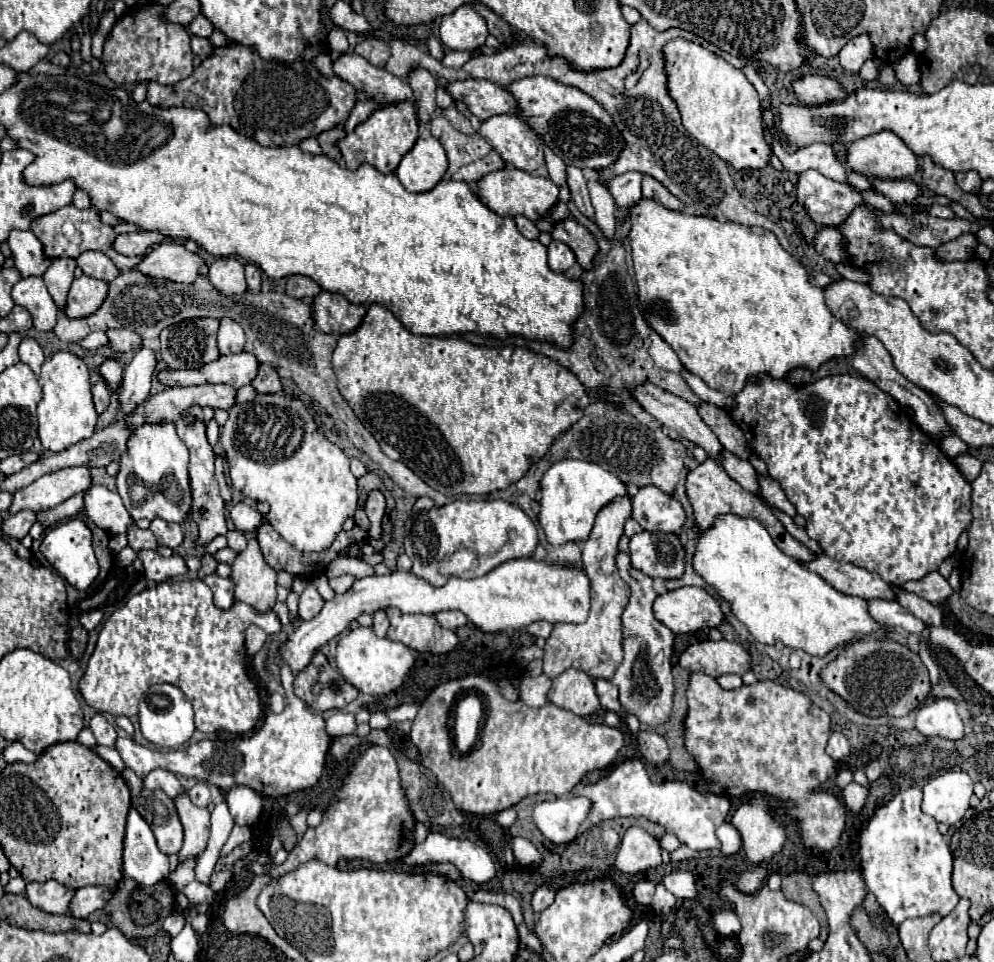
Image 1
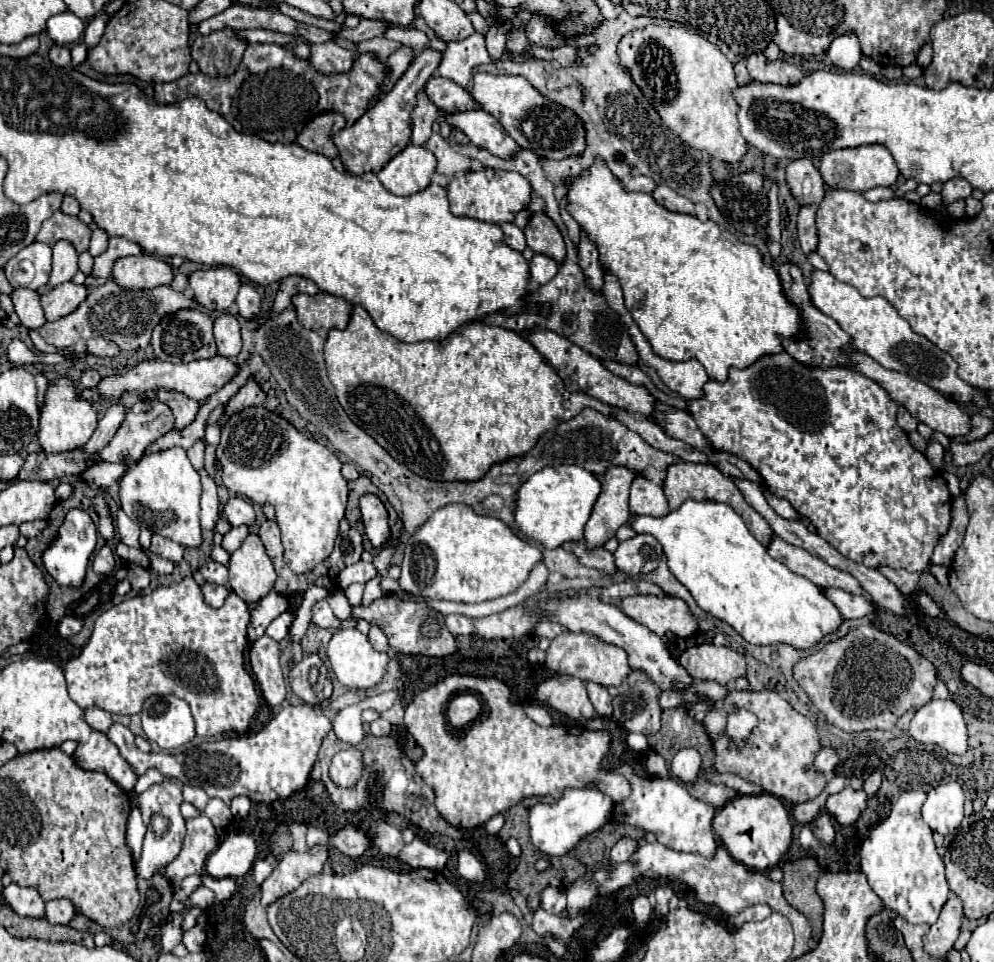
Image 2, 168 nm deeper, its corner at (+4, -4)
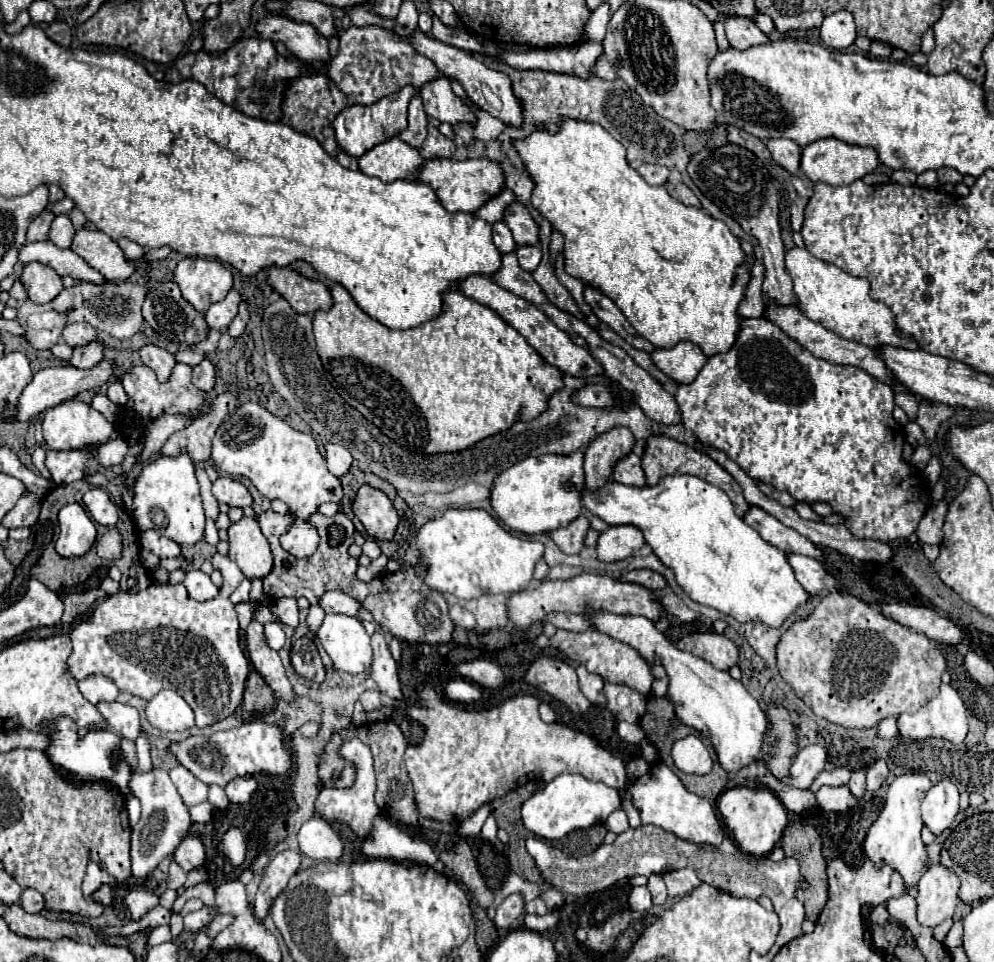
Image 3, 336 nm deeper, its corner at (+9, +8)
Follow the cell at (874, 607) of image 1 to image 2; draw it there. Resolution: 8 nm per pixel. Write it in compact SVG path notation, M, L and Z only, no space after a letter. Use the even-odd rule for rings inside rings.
M826 588L824 592L834 602L834 606L842 612L842 616L848 620L864 618L864 616L876 612L876 604L866 596L854 596L840 588Z

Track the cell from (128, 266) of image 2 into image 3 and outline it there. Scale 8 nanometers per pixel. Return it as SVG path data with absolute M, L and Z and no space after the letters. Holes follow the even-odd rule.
M77 230L71 250L79 254L91 268L101 272L109 282L125 280L135 272L135 268L125 260L119 244L99 230Z

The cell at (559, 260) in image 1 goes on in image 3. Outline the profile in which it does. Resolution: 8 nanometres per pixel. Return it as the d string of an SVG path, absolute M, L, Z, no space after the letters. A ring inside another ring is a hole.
M519 246L517 248L519 266L527 272L533 272L541 262L541 250L537 246Z

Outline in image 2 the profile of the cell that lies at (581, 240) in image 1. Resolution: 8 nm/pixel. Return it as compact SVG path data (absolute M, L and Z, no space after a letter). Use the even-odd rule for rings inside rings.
M532 214L530 224L524 228L524 234L528 248L532 248L536 254L550 256L556 262L566 260L566 244L562 240L562 234L546 214Z

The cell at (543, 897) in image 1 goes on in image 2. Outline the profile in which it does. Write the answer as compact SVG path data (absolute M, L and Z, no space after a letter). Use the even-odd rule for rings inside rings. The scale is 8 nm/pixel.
M544 888L540 892L540 908L544 908L550 914L558 914L566 908L566 892L562 888Z

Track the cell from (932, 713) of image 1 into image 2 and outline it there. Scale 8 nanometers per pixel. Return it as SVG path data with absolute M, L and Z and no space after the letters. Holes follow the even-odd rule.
M932 700L922 706L910 722L910 736L922 744L938 744L950 754L964 754L966 724L954 700Z

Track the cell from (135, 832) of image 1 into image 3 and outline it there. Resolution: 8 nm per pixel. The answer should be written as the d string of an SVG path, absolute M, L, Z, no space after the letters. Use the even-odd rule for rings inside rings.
M135 796L129 798L129 802L127 802L127 814L129 814L129 824L135 826L139 816L141 816L141 806L139 806L139 800Z

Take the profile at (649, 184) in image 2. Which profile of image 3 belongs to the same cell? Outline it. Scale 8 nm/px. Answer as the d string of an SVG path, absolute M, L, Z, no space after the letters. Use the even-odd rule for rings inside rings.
M643 164L637 168L637 172L649 182L649 184L655 184L655 186L663 186L669 178L669 168L665 166L657 166L657 164Z

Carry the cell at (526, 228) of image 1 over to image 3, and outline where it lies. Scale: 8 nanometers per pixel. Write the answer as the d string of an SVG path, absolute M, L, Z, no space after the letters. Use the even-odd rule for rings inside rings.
M503 222L493 224L493 242L495 242L495 246L497 246L497 250L501 254L509 254L509 252L513 252L517 248L517 244L515 244L515 240L511 236L511 230Z

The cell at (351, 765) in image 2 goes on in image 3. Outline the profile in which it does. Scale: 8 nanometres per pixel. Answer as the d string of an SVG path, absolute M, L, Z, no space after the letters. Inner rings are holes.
M347 738L340 747L340 754L343 758L357 767L357 780L353 782L351 788L332 788L322 787L315 800L315 814L327 820L337 820L337 822L345 822L351 826L351 830L359 836L365 838L371 830L371 822L373 818L379 814L379 808L373 800L375 796L375 772L373 772L373 758L371 758L371 750L367 744L363 744L359 738Z

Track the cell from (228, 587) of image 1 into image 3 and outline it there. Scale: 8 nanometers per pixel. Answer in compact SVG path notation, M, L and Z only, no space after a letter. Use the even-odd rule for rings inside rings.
M189 570L183 580L183 586L185 586L189 598L193 598L197 602L213 600L219 592L217 586L211 582L211 578L207 574L203 574L201 570Z

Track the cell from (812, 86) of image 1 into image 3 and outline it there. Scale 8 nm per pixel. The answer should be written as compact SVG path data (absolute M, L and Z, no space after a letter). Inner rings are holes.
M727 14L727 16L723 16L723 26L725 26L725 34L727 34L729 44L737 50L745 50L749 46L769 42L769 38L755 26L755 22L751 18Z

